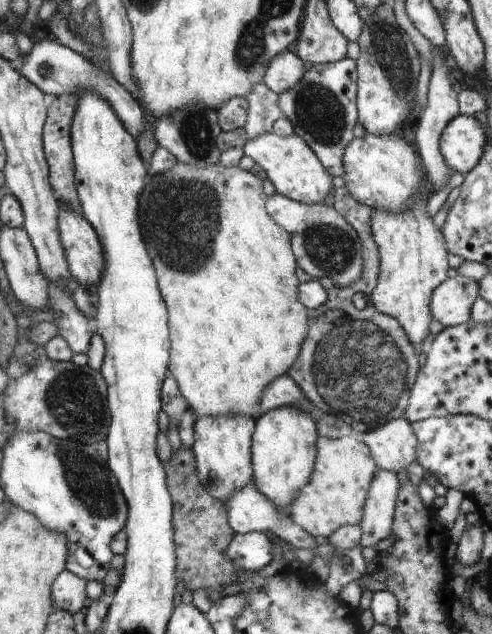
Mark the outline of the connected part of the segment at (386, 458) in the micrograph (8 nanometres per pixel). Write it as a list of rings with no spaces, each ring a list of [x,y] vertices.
[[[402,417],[388,421],[360,435],[379,469],[397,472],[407,470],[417,460],[418,440],[413,424]]]

